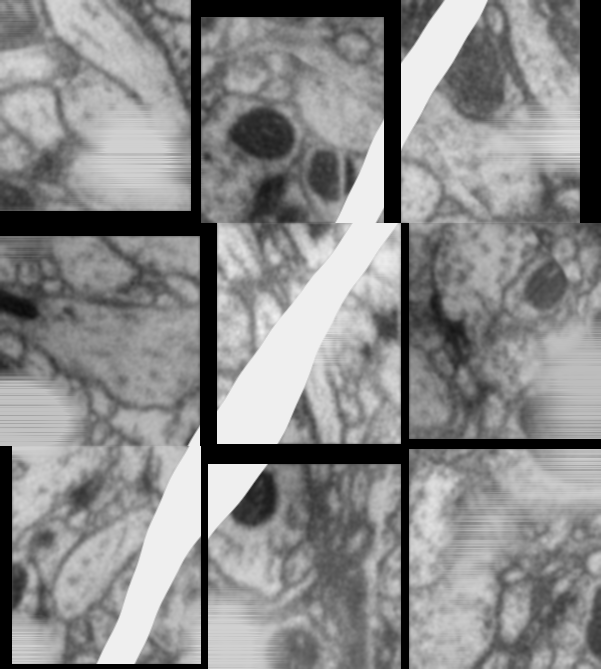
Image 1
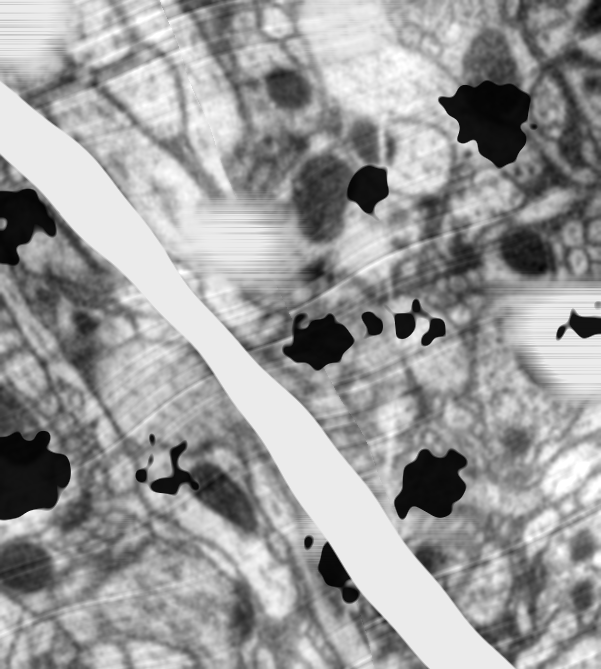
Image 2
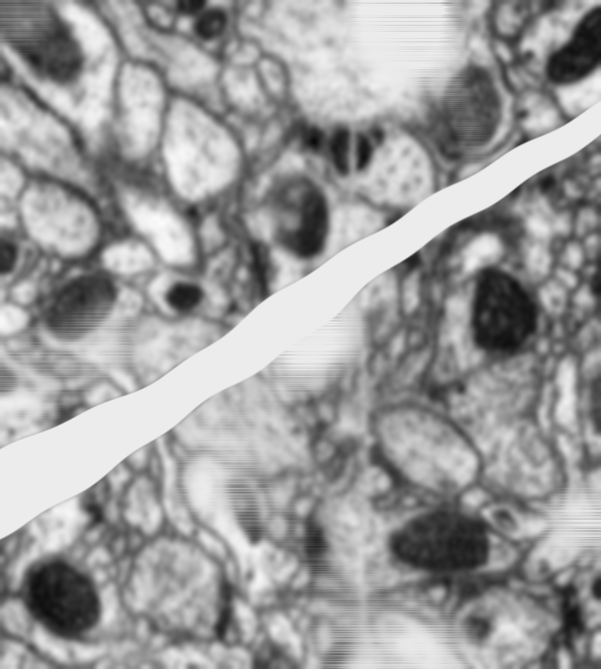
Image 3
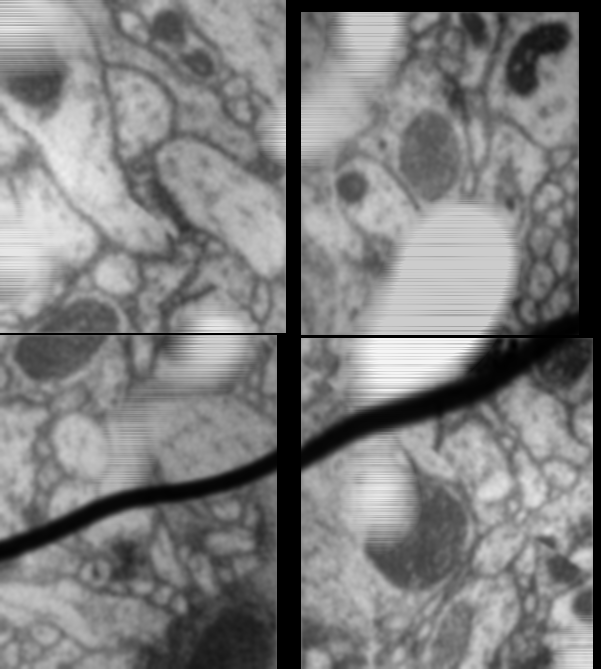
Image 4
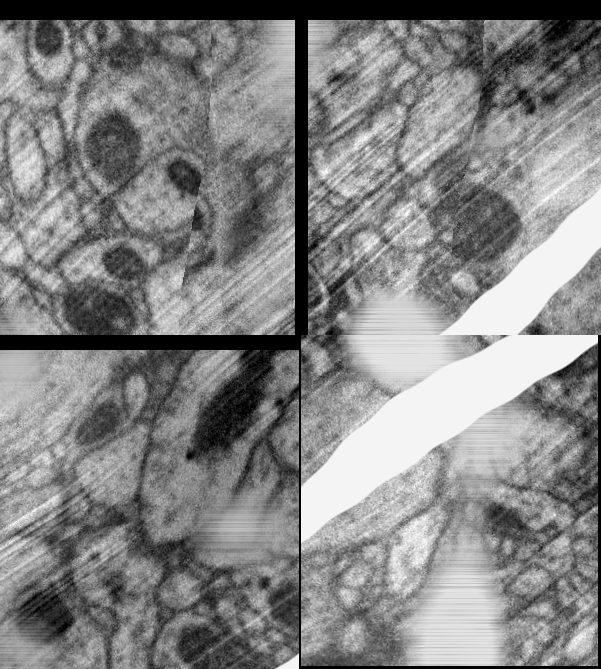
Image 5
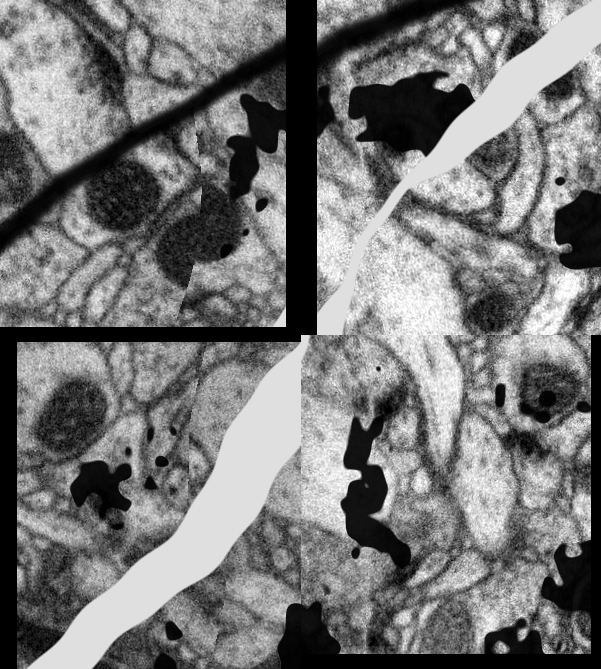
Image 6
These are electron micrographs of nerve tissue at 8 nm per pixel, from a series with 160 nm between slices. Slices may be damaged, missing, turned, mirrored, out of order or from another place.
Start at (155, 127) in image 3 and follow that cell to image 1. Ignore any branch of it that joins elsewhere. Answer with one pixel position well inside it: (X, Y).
(98, 111)

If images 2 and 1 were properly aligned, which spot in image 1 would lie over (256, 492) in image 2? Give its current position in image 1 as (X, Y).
(300, 507)

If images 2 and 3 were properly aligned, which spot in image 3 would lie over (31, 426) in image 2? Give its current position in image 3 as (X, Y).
(9, 361)

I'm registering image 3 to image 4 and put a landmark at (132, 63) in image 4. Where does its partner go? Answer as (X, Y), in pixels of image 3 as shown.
(156, 52)

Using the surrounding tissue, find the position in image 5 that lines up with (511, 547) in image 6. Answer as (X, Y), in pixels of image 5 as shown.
(383, 225)

